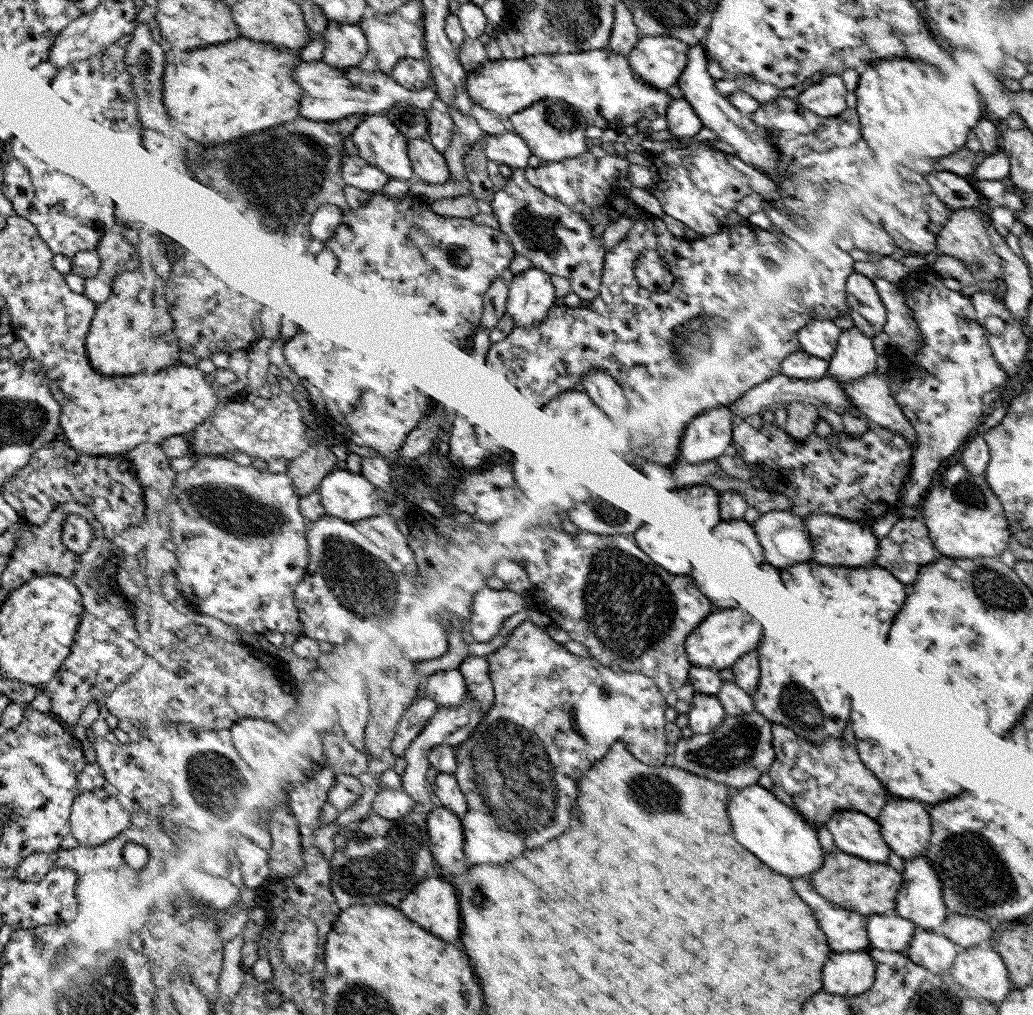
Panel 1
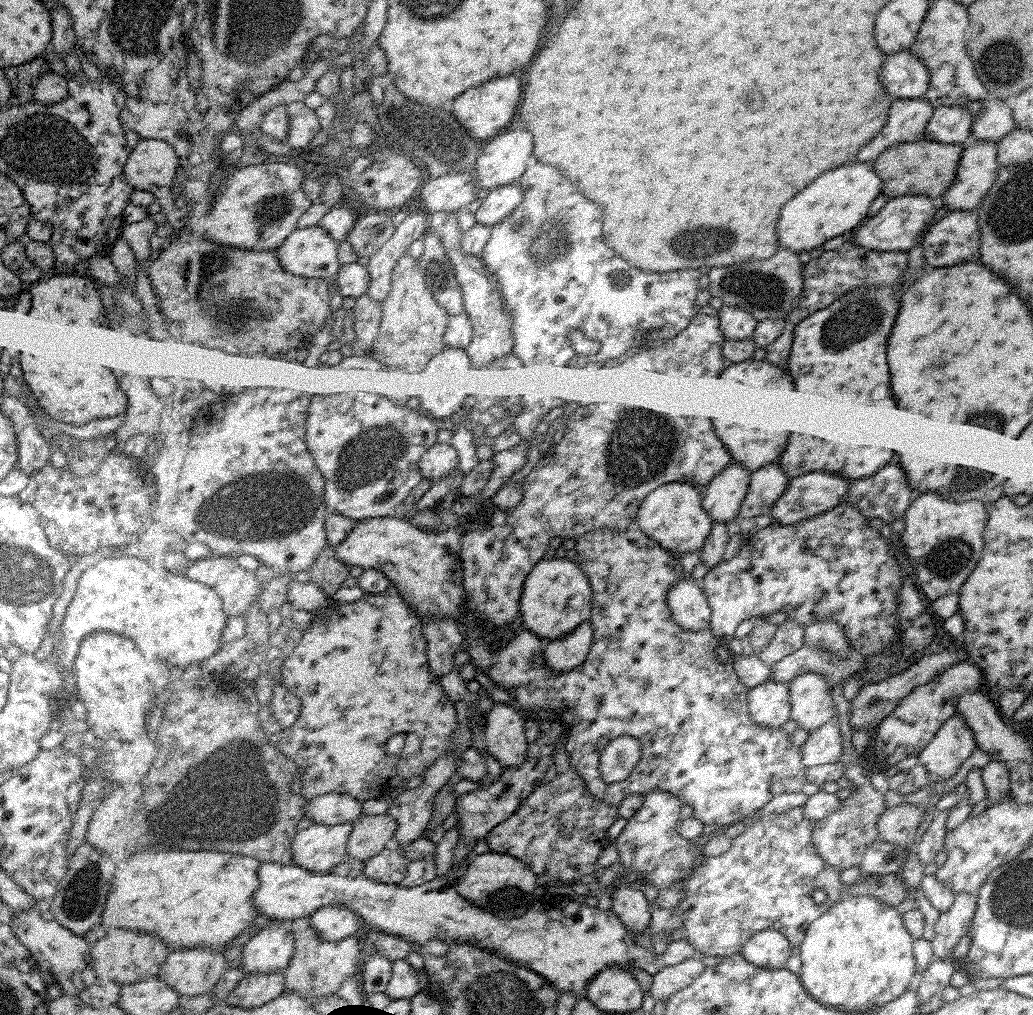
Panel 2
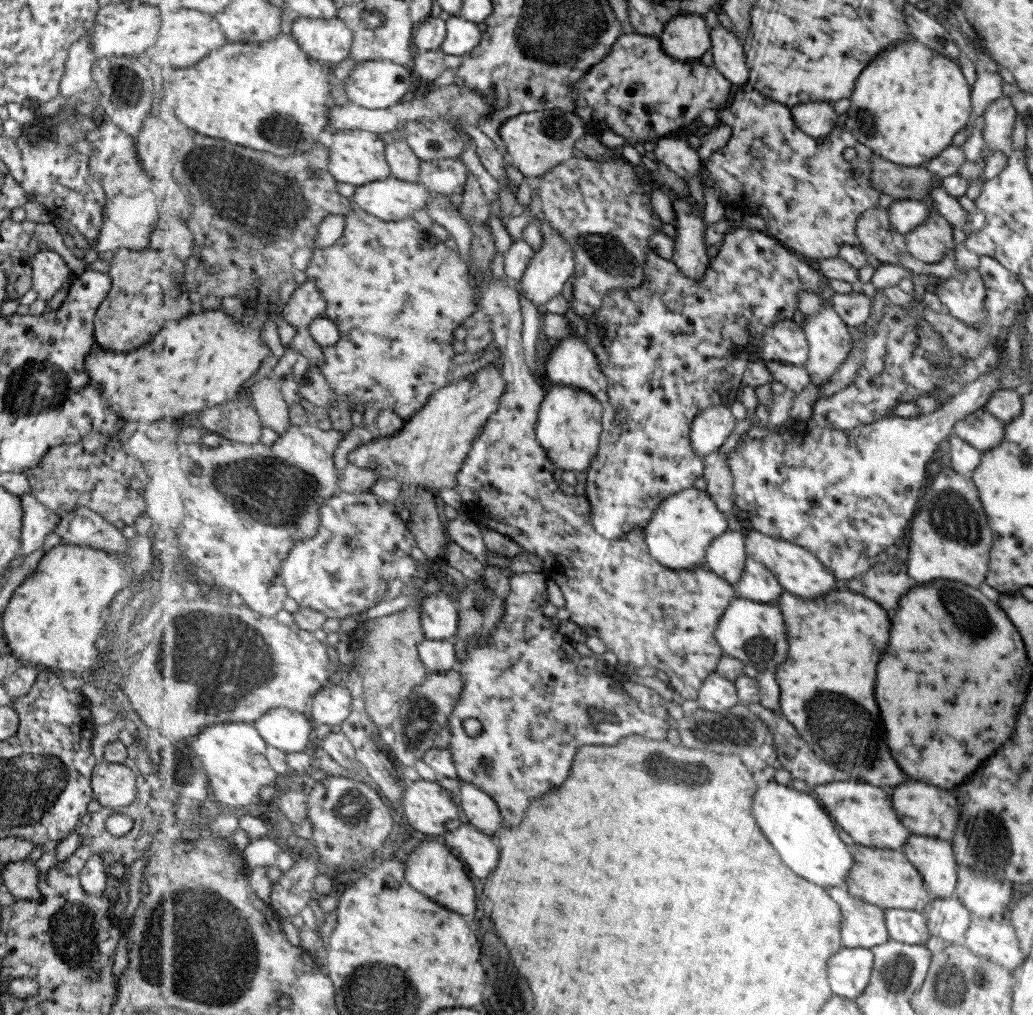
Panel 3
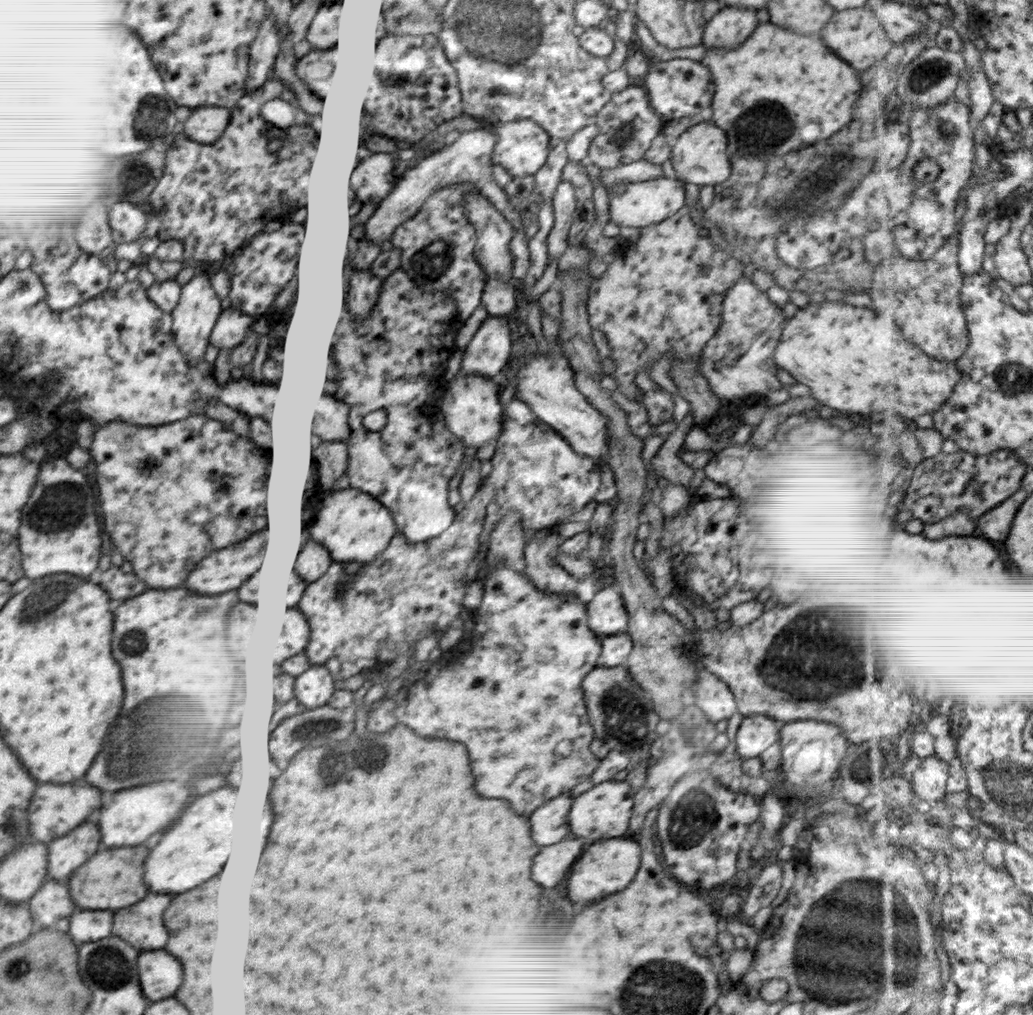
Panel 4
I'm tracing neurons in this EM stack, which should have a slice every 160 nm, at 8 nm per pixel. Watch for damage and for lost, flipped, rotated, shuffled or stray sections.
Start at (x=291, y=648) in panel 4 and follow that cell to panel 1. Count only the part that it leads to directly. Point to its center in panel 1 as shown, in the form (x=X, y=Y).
(x=723, y=641)

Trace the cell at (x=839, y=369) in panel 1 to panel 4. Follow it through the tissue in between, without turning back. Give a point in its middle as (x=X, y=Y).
(x=198, y=308)

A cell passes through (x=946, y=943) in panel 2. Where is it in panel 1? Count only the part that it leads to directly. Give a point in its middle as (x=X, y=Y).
(x=1026, y=163)

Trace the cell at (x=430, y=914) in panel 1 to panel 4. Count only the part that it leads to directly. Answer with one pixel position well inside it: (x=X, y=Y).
(x=606, y=867)

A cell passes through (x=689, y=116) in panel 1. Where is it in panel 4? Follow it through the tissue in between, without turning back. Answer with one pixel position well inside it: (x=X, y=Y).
(x=372, y=177)

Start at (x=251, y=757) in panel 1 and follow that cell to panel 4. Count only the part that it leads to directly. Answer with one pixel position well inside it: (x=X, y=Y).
(x=756, y=733)

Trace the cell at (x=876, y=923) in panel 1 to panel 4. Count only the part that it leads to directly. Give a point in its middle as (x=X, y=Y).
(x=88, y=926)

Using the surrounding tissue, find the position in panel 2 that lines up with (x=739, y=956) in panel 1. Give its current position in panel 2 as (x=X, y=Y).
(x=800, y=91)

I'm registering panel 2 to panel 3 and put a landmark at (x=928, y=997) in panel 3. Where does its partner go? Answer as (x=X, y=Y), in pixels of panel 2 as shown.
(x=985, y=55)

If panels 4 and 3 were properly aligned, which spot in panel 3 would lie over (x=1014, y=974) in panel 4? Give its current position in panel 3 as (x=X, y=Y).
(x=43, y=971)

